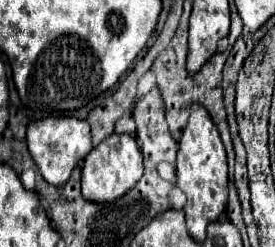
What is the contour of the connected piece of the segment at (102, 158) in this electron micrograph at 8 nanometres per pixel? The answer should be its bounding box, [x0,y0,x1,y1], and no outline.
[81,133,143,203]

